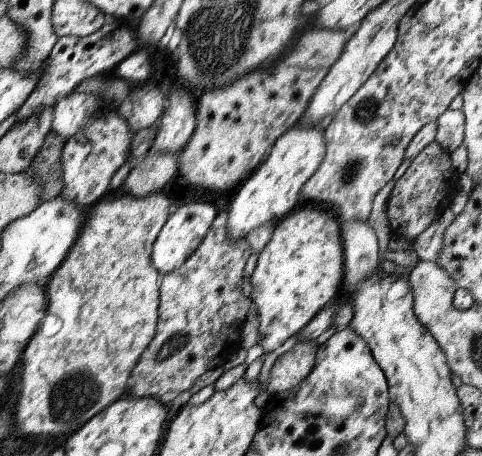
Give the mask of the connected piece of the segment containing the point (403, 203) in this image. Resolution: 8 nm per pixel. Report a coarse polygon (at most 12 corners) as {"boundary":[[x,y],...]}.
{"boundary":[[435,140],[387,202],[412,242],[460,191],[451,153]]}

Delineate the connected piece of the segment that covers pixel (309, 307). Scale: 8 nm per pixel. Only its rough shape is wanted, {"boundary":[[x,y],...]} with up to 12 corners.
{"boundary":[[300,207],[250,282],[263,354],[339,299],[340,221]]}

